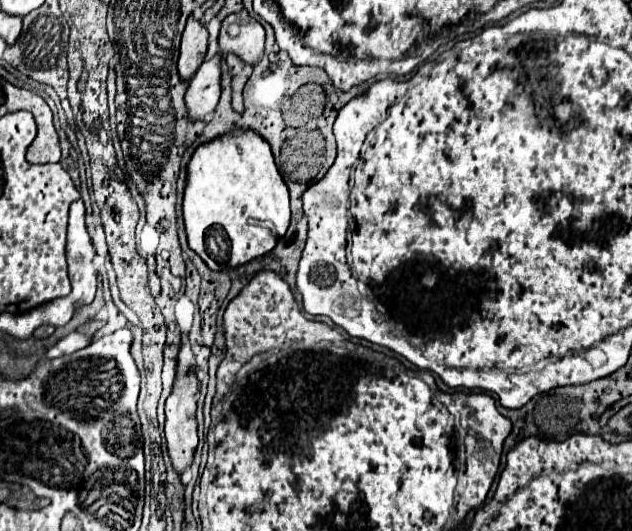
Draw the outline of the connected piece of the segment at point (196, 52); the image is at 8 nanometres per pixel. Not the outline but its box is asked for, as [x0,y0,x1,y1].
[177,17,207,81]

